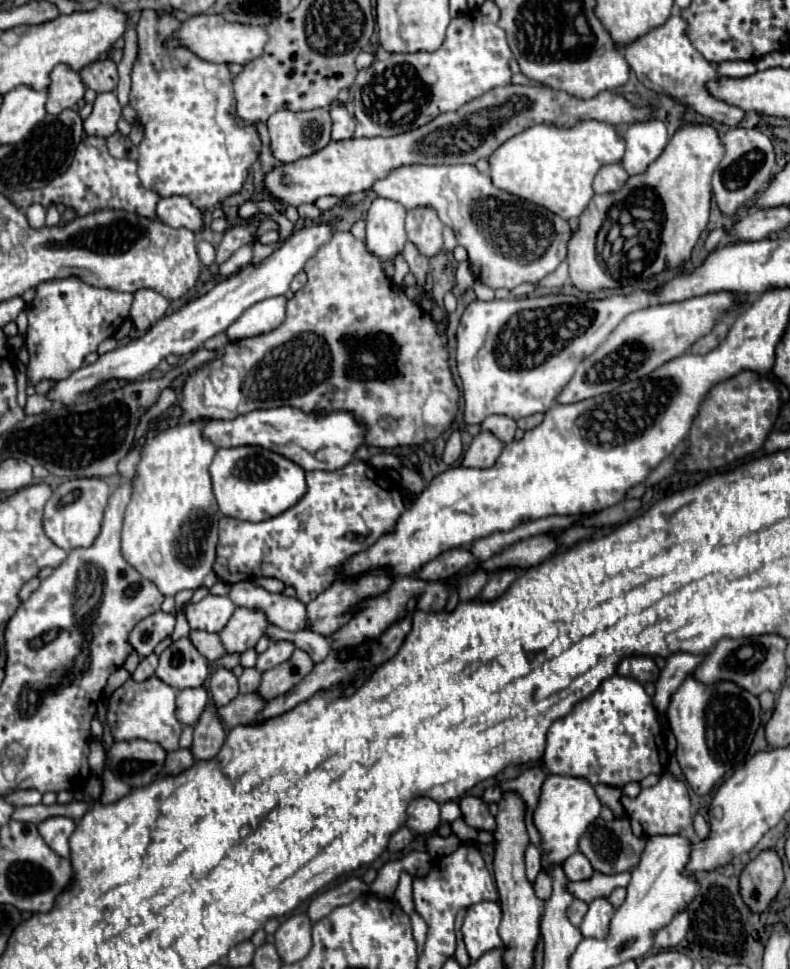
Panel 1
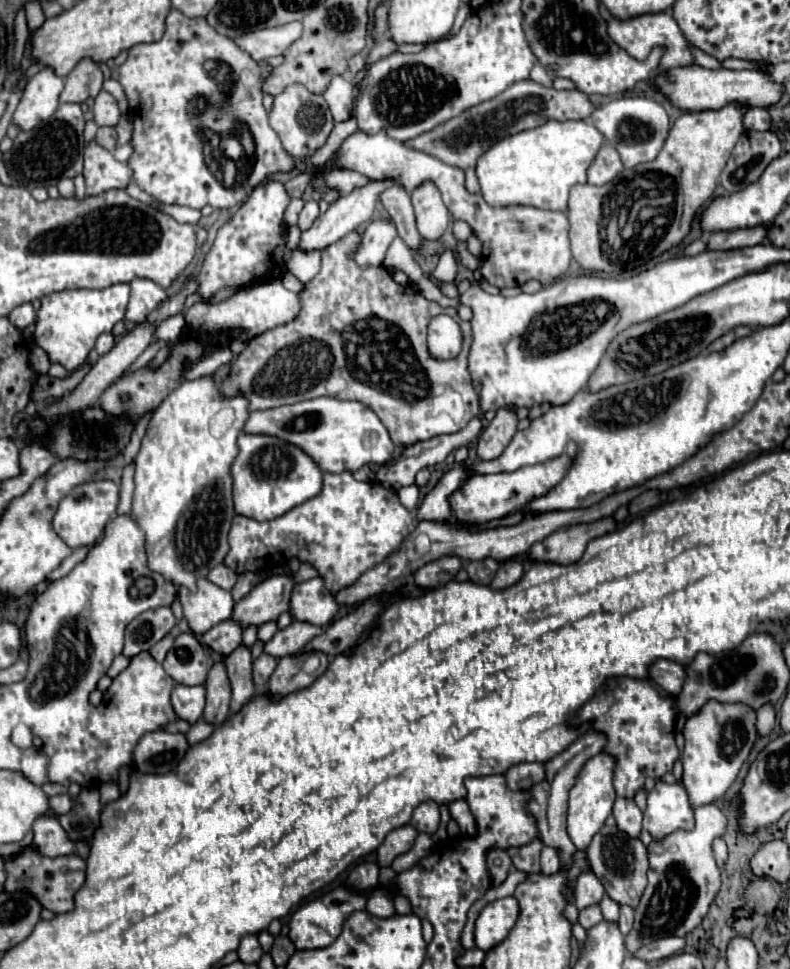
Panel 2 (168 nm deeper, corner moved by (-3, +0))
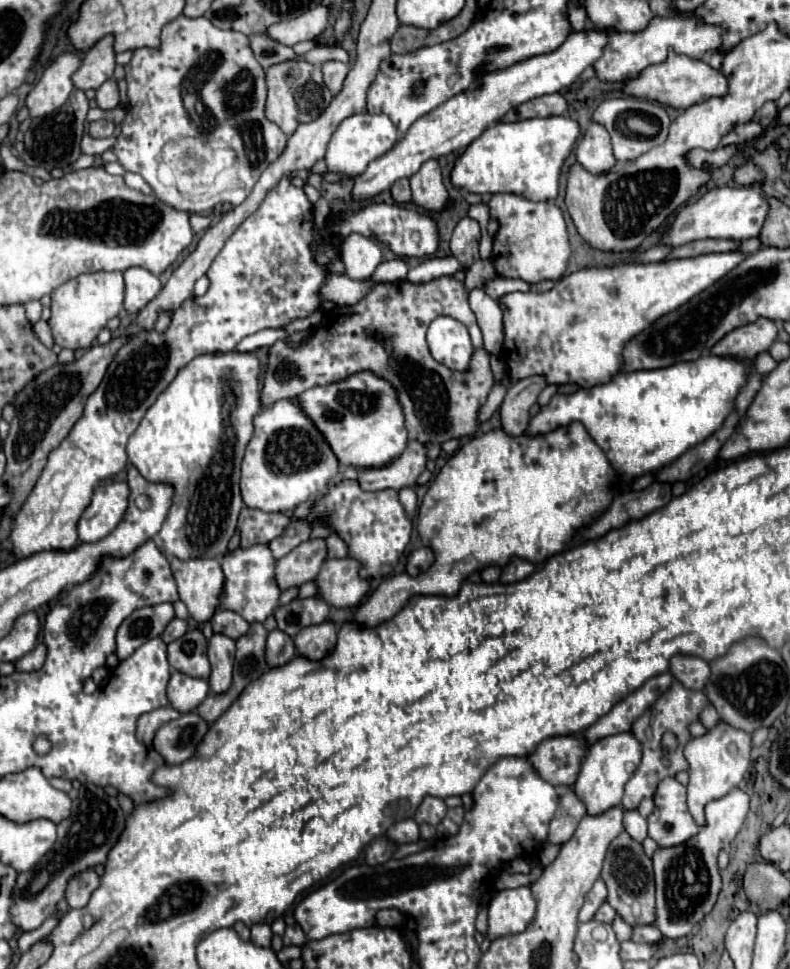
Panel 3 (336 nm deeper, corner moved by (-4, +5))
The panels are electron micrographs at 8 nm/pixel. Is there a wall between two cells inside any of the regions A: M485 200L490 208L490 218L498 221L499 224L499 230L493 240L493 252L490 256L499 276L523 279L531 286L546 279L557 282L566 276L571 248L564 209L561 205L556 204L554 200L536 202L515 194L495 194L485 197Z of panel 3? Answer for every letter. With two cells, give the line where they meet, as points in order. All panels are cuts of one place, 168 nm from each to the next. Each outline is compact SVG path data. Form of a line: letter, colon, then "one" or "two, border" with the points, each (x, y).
A: one

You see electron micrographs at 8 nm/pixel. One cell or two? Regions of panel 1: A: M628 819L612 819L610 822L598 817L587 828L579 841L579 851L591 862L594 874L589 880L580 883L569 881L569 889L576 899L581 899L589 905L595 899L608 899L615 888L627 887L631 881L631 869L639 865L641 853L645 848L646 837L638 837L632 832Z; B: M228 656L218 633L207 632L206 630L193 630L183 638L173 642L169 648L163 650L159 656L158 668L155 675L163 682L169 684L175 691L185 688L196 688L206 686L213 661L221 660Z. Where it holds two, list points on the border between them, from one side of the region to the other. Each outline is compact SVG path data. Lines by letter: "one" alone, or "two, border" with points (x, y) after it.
A: two, border (594, 872), (598, 871), (603, 874), (629, 872)
B: two, border (188, 636), (194, 647), (211, 663)

